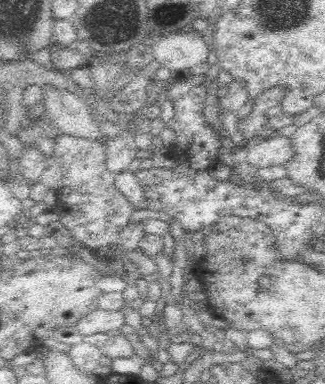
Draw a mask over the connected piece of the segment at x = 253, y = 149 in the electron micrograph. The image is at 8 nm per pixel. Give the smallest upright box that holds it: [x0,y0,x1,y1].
[243,135,295,169]

